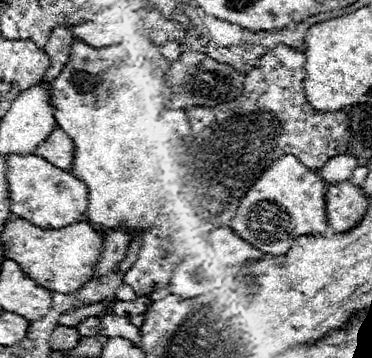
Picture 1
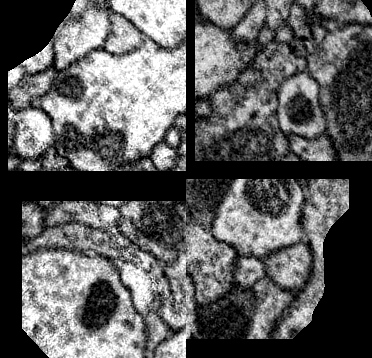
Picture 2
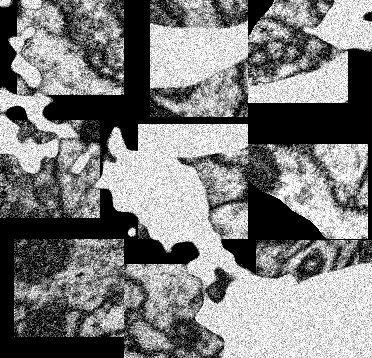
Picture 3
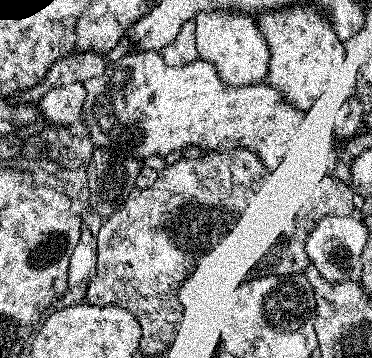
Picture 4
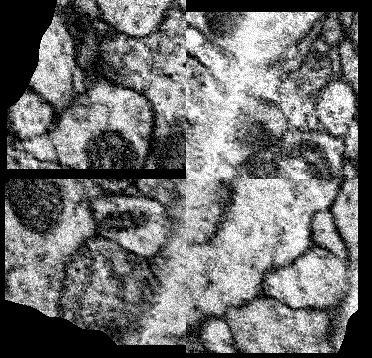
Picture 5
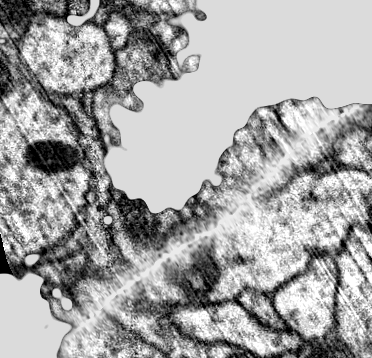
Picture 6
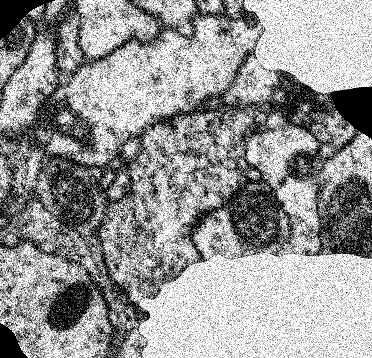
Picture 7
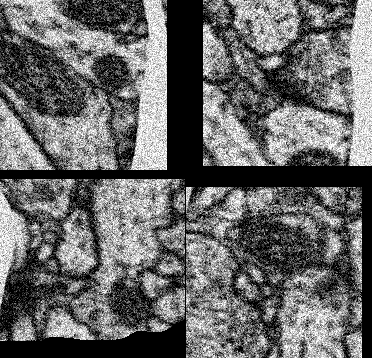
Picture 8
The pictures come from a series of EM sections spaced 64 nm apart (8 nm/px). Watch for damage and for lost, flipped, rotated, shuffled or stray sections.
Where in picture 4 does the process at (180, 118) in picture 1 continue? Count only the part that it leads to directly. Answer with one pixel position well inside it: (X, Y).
(146, 177)

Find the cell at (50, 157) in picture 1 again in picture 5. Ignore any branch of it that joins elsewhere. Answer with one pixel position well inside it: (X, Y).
(325, 236)

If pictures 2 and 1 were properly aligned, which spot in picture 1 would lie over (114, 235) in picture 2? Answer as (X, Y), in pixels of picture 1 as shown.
(188, 39)

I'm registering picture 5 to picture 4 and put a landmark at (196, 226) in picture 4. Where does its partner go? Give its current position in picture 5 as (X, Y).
(185, 139)

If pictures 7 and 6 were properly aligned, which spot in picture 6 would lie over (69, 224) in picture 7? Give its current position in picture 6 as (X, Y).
(116, 209)

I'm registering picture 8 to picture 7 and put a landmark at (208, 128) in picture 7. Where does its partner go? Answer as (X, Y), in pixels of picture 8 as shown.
(57, 189)

